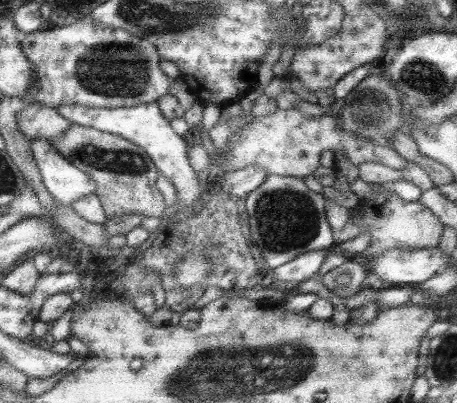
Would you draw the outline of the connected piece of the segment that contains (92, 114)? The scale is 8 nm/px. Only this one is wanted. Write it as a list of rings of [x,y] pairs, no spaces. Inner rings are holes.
[[[155,102],[113,109],[92,109],[91,107],[75,104],[59,105],[55,111],[71,124],[90,127],[103,133],[117,135],[143,148],[145,154],[148,155],[150,161],[154,164],[158,176],[162,176],[173,184],[175,195],[182,207],[182,212],[191,216],[200,208],[199,195],[201,195],[201,186],[203,185],[199,185],[196,172],[189,166],[187,143],[183,141],[181,136],[171,130],[169,120],[165,119],[161,115],[161,112],[158,112]]]

